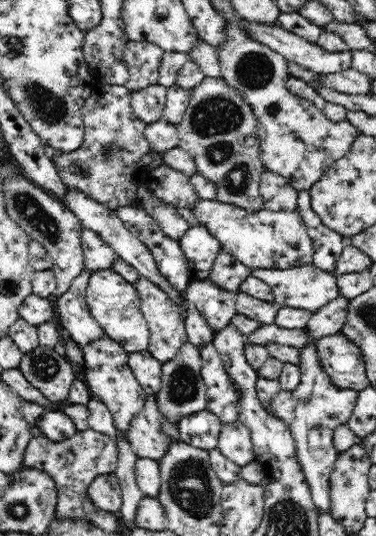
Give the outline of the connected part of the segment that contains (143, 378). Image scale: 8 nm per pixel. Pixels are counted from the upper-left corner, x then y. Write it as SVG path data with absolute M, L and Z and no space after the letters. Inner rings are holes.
M147 350L132 353L128 359L129 367L132 369L140 387L147 394L156 396L161 388L161 366L162 362L156 360Z

